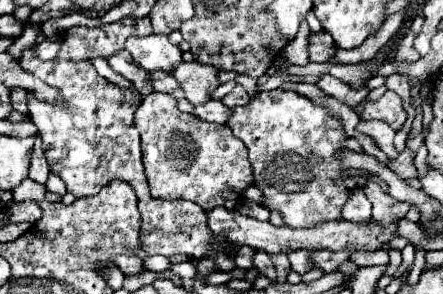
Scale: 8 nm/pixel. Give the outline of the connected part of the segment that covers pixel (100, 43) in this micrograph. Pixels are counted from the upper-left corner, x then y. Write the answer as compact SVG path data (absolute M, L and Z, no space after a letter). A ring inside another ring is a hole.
M123 18L113 24L99 28L73 26L65 32L63 46L57 60L91 60L95 56L109 58L117 50L123 50L127 36L149 36L153 34L149 18Z

